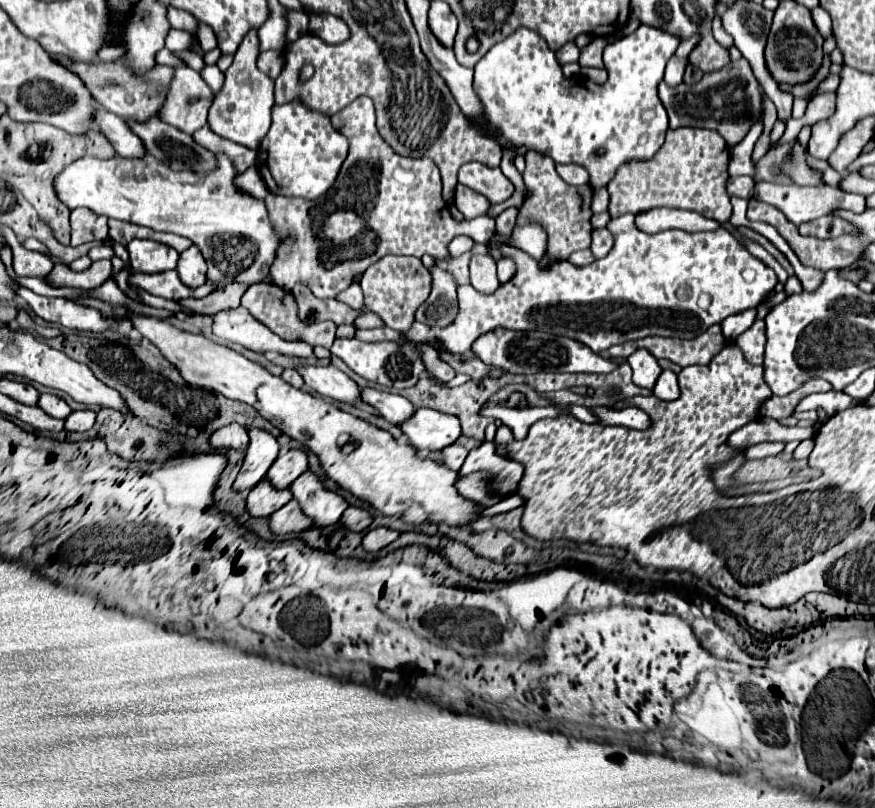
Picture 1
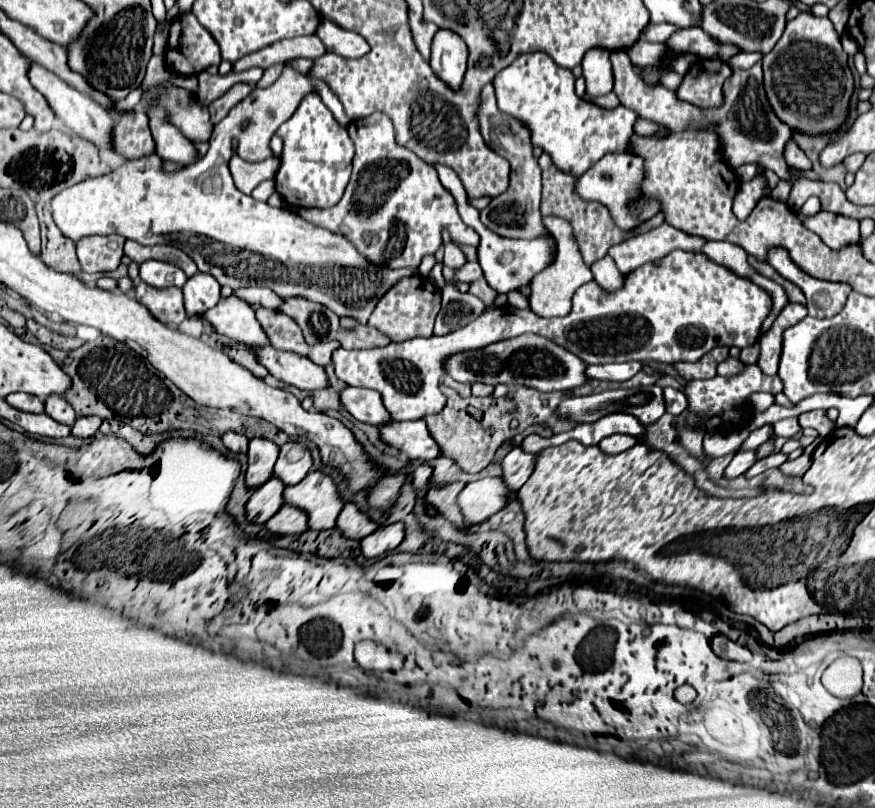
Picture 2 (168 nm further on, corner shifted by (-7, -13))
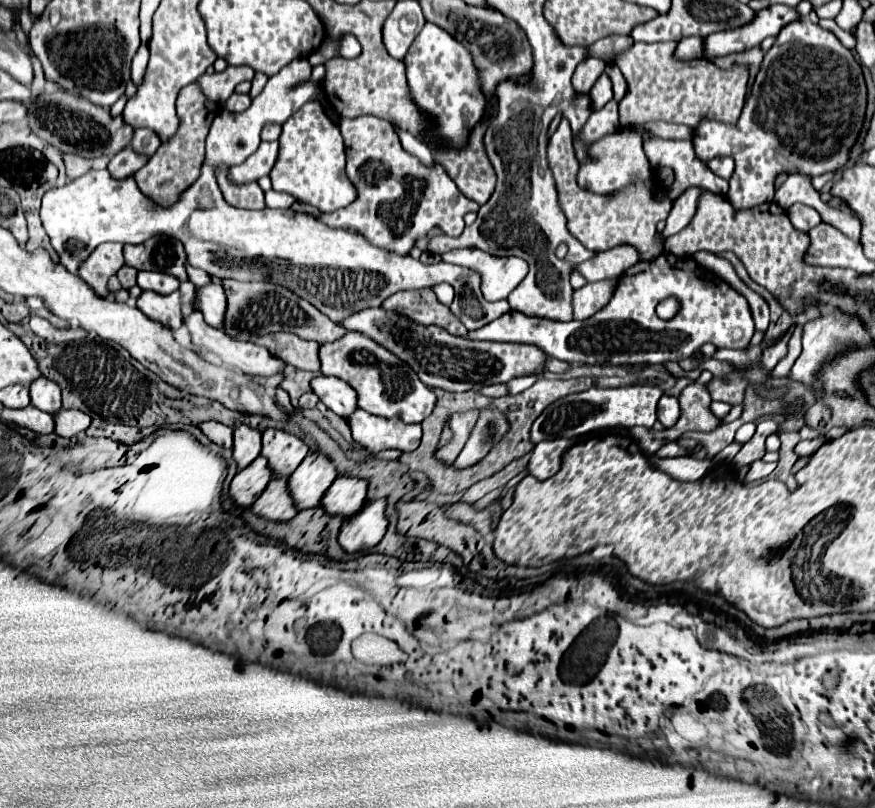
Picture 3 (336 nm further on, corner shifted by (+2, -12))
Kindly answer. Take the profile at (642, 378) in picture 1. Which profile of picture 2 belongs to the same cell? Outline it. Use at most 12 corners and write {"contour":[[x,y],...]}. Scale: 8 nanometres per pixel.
{"contour":[[657,384],[565,398],[559,414],[595,422],[629,412],[651,424],[665,412]]}

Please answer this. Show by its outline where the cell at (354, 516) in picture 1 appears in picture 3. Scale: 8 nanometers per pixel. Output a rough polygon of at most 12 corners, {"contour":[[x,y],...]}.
{"contour":[[338,475],[320,505],[346,519],[366,501],[366,481]]}

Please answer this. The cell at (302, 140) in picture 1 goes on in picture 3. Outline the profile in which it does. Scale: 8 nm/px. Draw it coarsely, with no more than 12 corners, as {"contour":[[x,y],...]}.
{"contour":[[306,103],[282,125],[272,189],[334,213],[356,199],[340,129]]}

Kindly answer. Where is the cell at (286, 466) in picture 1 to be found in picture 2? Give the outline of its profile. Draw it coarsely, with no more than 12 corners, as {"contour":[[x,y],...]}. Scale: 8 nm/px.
{"contour":[[291,444],[281,448],[275,476],[295,486],[309,474],[313,462],[305,452],[301,460],[287,458]]}

